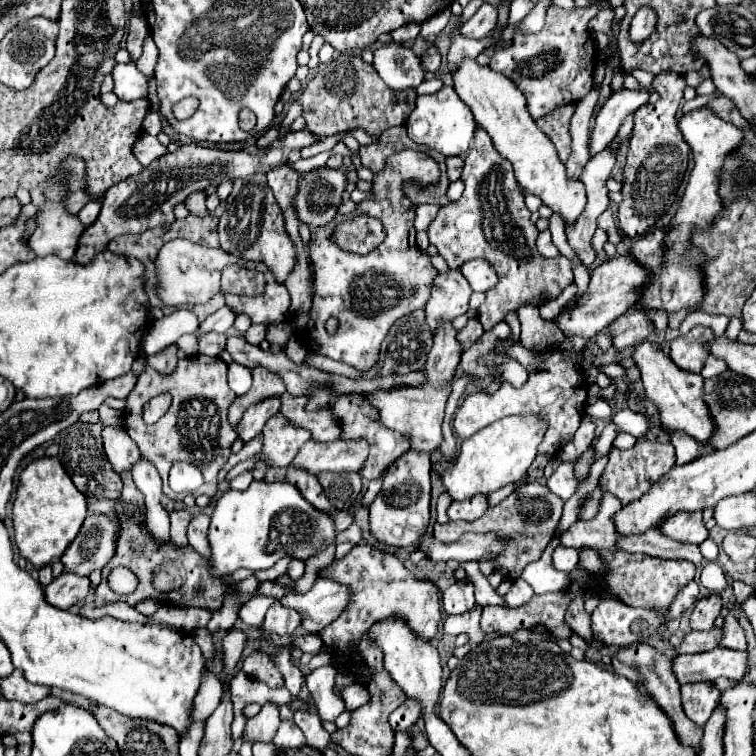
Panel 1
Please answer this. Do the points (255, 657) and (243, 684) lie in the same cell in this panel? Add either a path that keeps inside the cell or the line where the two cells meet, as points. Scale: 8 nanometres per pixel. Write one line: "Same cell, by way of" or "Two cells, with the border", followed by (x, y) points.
Two cells, with the border (242, 671), (246, 672), (248, 676), (252, 676), (252, 678), (258, 678), (258, 680), (265, 682), (272, 688), (280, 689), (285, 687)

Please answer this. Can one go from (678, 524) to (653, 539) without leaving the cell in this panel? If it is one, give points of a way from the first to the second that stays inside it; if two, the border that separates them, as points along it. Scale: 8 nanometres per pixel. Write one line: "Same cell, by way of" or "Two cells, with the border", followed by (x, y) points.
Two cells, with the border (661, 527), (661, 531), (663, 531), (664, 534), (667, 534), (667, 537), (674, 538), (675, 541), (689, 542), (690, 544), (699, 544)

